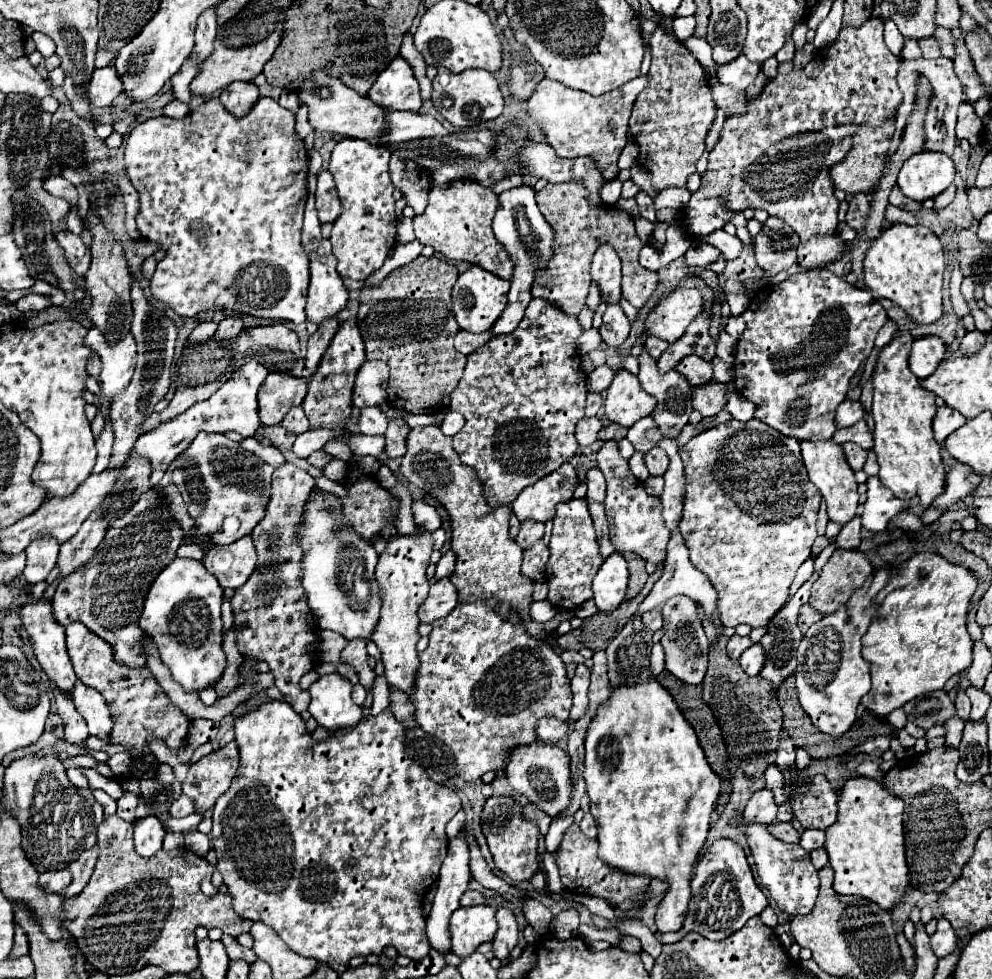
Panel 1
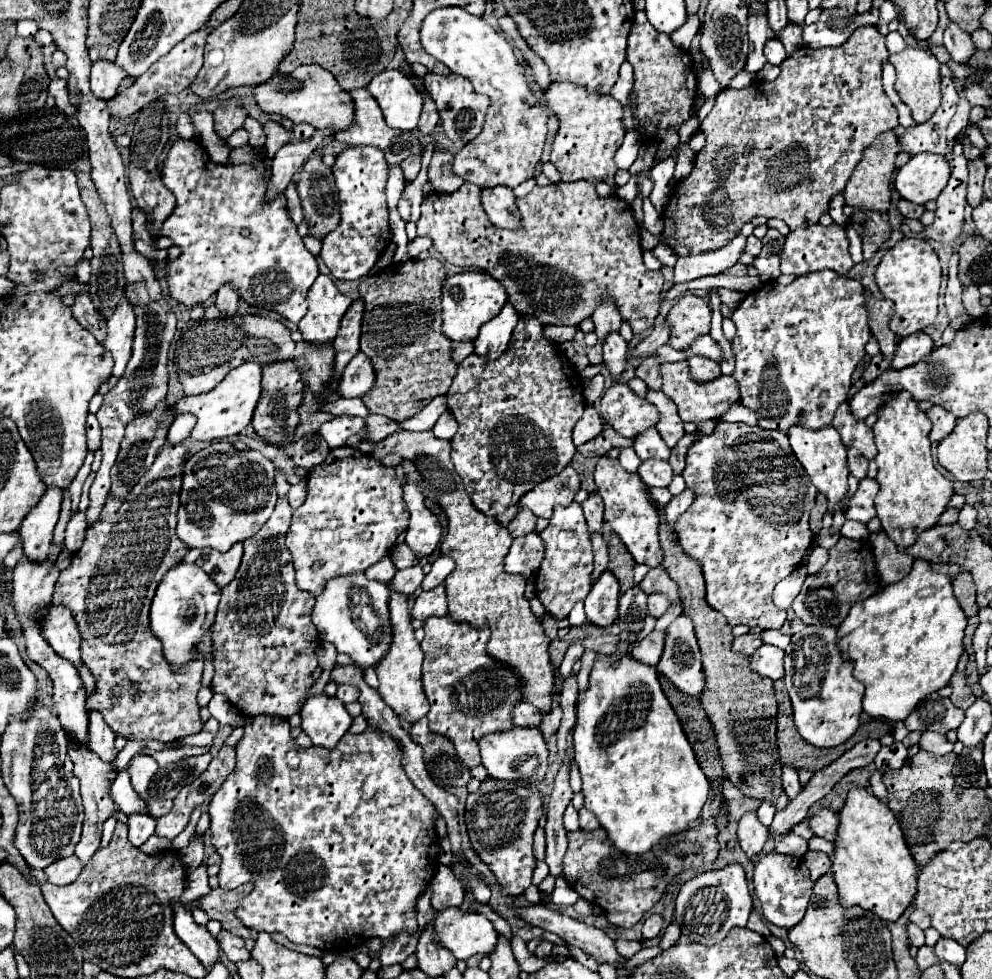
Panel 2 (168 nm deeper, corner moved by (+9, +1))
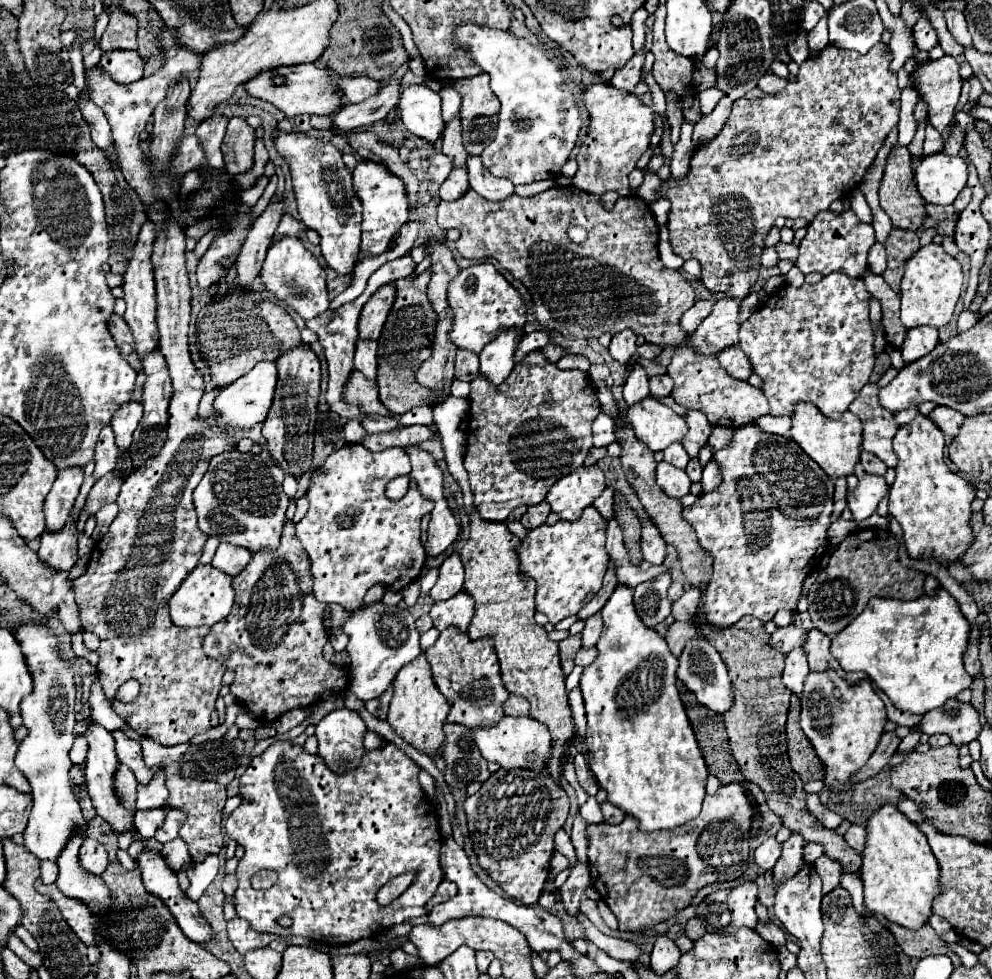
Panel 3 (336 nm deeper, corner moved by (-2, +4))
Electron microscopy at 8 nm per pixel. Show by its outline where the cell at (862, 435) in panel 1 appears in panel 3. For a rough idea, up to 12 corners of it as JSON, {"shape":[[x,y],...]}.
{"shape":[[867,383],[849,407],[863,423],[861,449],[887,467],[899,431],[893,411],[879,403],[879,387]]}

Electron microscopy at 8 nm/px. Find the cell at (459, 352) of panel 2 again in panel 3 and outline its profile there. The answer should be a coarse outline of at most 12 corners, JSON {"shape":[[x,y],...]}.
{"shape":[[457,351],[455,379],[471,383],[479,375],[479,357]]}

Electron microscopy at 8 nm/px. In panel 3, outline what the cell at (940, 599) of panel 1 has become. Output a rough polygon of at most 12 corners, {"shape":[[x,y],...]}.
{"shape":[[939,589],[869,599],[831,641],[899,711],[973,683],[969,621]]}

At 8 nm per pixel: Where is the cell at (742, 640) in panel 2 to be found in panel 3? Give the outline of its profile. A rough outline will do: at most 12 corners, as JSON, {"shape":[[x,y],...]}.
{"shape":[[795,625],[777,629],[771,645],[785,655],[803,647],[807,629]]}

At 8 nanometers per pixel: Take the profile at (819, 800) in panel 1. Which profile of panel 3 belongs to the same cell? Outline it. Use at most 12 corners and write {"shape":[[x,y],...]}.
{"shape":[[851,825],[847,835],[849,843],[857,853],[865,847],[867,829]]}

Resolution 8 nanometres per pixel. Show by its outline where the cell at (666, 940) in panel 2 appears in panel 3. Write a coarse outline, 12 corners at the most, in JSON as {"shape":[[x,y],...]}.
{"shape":[[689,919],[685,935],[697,941],[705,933],[703,923]]}

